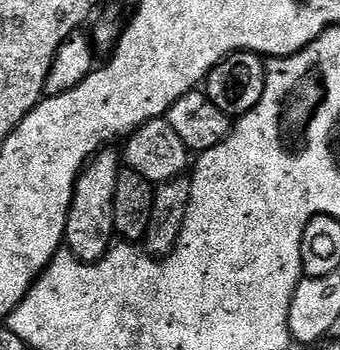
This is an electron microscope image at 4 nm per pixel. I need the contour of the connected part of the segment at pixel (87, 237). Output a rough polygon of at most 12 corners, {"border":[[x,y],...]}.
{"border":[[97,152],[75,183],[65,245],[101,261],[116,238],[120,152]]}

